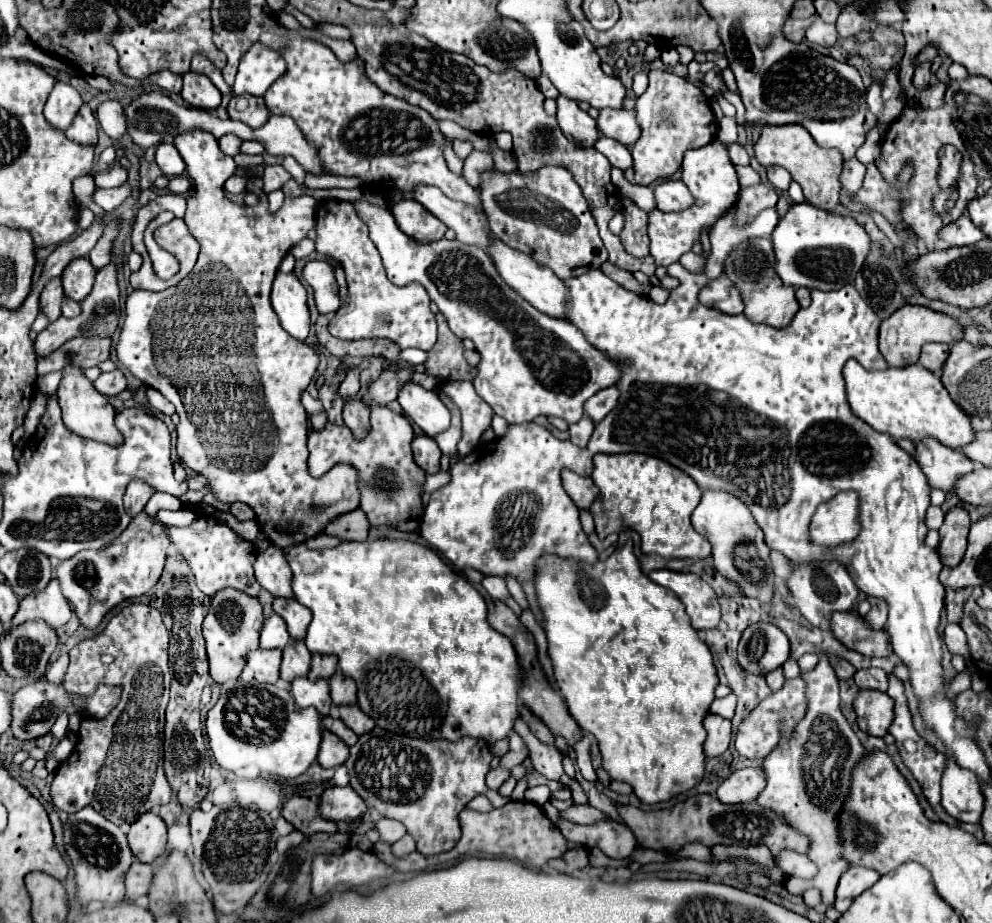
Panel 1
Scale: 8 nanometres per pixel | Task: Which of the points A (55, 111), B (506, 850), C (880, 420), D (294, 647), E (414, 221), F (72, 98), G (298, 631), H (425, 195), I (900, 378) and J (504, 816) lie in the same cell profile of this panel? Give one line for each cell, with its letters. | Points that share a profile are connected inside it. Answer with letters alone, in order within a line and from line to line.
A F
B J
C I
D
E
G
H

